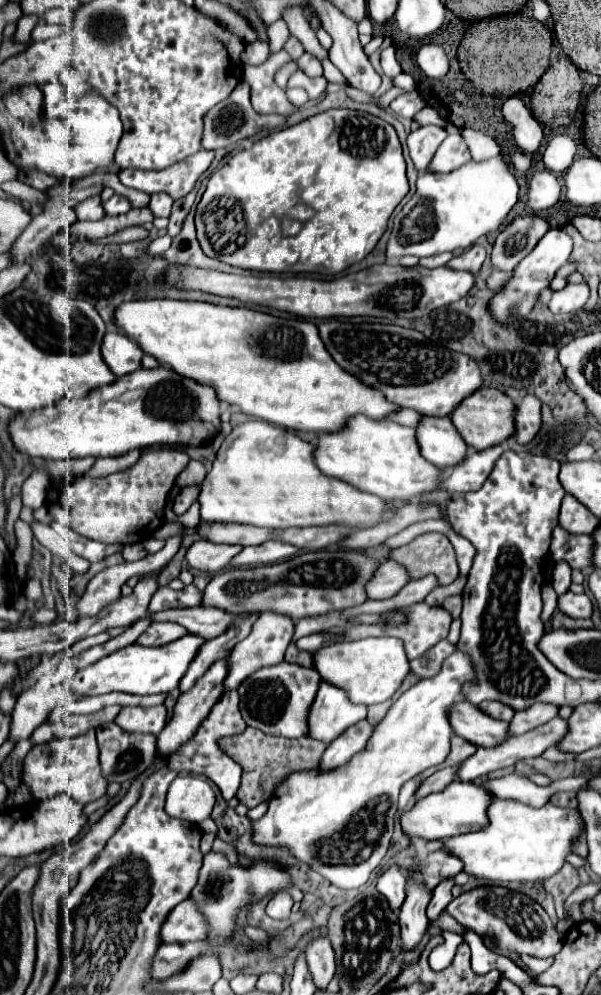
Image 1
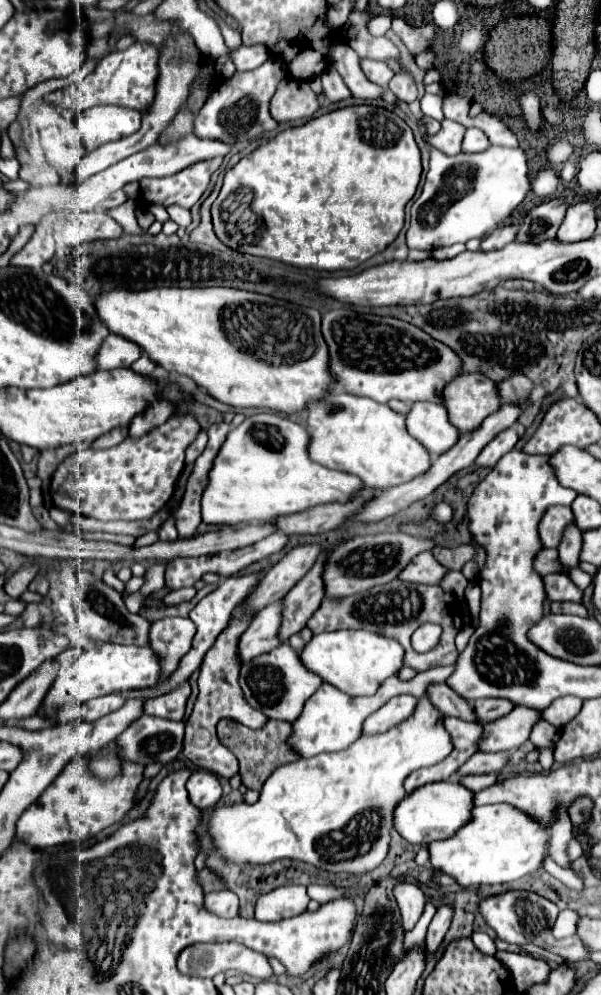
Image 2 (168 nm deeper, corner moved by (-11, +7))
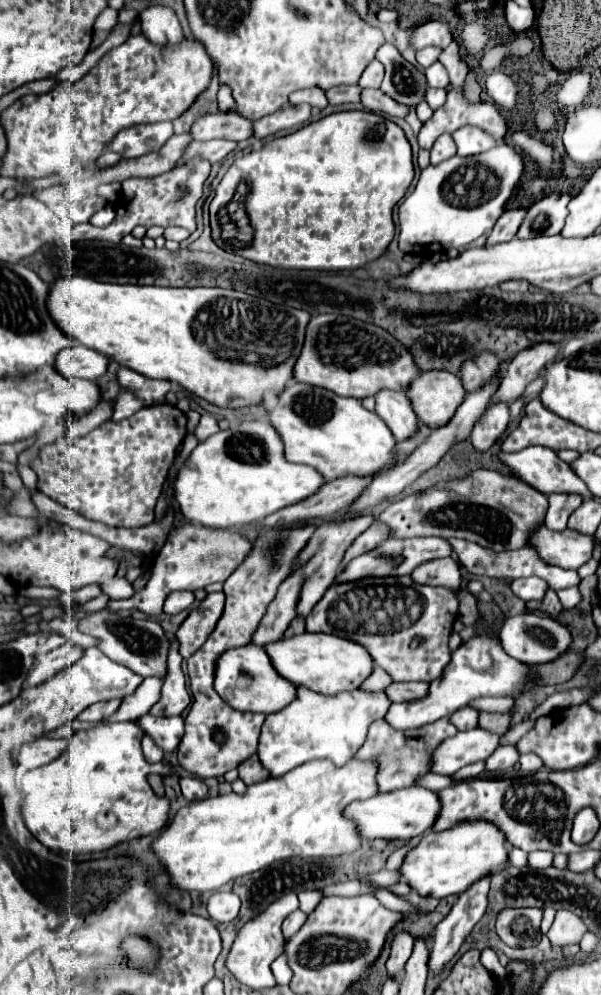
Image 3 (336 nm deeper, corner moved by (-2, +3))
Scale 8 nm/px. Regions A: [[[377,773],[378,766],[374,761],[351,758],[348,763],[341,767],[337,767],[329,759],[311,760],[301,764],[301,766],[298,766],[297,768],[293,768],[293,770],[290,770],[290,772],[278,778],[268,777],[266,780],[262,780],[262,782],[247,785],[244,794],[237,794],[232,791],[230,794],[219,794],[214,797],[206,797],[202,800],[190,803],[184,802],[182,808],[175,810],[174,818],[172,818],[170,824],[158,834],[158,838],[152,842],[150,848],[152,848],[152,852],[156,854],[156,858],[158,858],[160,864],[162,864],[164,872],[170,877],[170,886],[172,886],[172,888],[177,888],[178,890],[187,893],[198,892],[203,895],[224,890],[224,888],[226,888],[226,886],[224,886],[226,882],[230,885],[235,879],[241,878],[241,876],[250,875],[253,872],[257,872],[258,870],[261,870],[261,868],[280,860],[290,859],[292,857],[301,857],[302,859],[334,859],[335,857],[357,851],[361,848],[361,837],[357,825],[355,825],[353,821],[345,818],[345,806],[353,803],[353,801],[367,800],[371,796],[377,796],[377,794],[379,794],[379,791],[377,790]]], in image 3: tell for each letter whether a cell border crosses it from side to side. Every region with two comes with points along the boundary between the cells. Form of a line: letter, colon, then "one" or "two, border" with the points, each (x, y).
A: one

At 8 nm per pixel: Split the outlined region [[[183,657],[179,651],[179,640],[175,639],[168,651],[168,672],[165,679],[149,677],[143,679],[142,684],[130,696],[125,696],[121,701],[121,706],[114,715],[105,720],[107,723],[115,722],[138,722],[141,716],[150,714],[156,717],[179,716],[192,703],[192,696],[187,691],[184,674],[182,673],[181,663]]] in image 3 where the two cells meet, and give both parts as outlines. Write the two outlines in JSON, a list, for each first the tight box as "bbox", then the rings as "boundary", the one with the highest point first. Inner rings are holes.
[{"bbox":[149,639,192,717],"boundary":[[[175,639],[168,651],[168,672],[163,679],[161,695],[158,702],[149,710],[156,717],[179,716],[192,703],[192,696],[187,691],[181,663],[183,657],[179,651],[179,640]]]},{"bbox":[105,677,163,723],"boundary":[[[149,677],[130,696],[125,696],[121,706],[114,715],[105,720],[107,723],[138,722],[141,716],[149,714],[150,708],[158,702],[161,695],[163,679]]]}]

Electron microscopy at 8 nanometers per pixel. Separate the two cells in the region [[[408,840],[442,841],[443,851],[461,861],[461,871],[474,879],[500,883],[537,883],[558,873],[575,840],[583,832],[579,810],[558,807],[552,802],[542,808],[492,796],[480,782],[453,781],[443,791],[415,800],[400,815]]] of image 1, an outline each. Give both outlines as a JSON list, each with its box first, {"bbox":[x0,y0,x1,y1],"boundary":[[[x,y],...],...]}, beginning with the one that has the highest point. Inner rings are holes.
[{"bbox":[400,781,495,841],"boundary":[[[453,781],[443,791],[415,800],[400,815],[400,823],[404,835],[408,840],[426,839],[426,841],[442,841],[464,835],[465,833],[480,831],[488,824],[486,810],[495,802],[495,797],[482,786],[480,782]]]},{"bbox":[442,798,583,883],"boundary":[[[495,798],[486,810],[488,824],[480,831],[442,840],[443,851],[461,861],[461,871],[474,879],[500,883],[537,883],[558,873],[575,840],[583,832],[579,810],[558,807],[552,802],[542,808],[510,799]]]}]

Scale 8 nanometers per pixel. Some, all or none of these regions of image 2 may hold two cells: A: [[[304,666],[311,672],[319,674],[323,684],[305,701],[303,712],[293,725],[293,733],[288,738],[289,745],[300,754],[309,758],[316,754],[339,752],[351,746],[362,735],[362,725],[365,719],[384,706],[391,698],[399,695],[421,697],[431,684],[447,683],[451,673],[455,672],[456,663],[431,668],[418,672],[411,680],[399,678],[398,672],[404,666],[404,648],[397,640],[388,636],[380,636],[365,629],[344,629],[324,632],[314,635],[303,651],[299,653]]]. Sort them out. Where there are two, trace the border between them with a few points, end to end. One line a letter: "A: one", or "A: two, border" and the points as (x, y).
A: two, border (397, 676), (388, 677), (371, 695), (359, 696), (349, 695), (332, 683), (323, 681)

